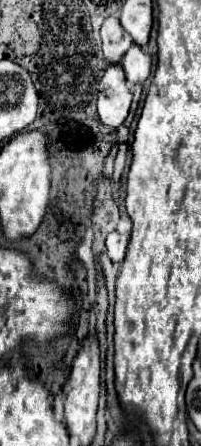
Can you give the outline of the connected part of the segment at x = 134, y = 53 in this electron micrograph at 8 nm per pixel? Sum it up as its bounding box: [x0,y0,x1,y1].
[122,45,152,87]

